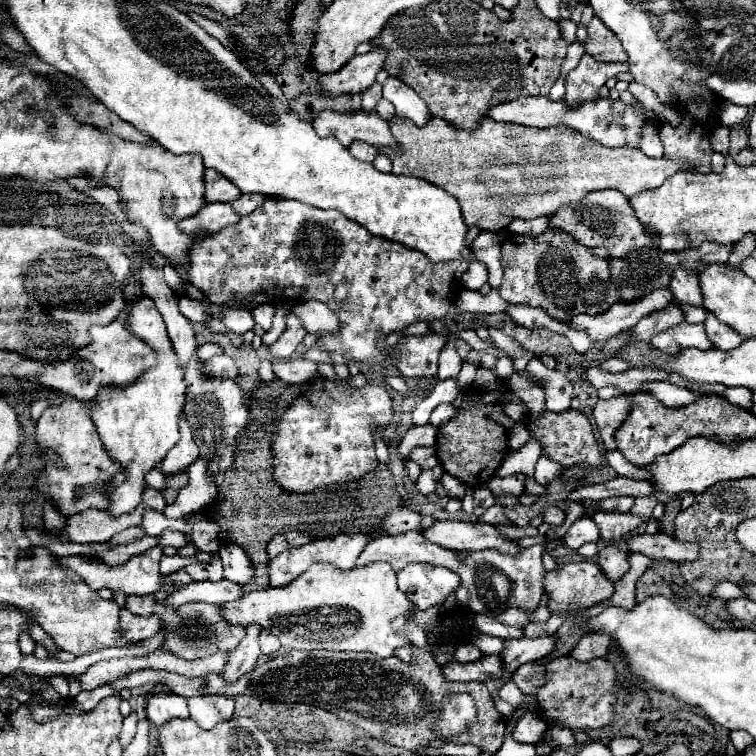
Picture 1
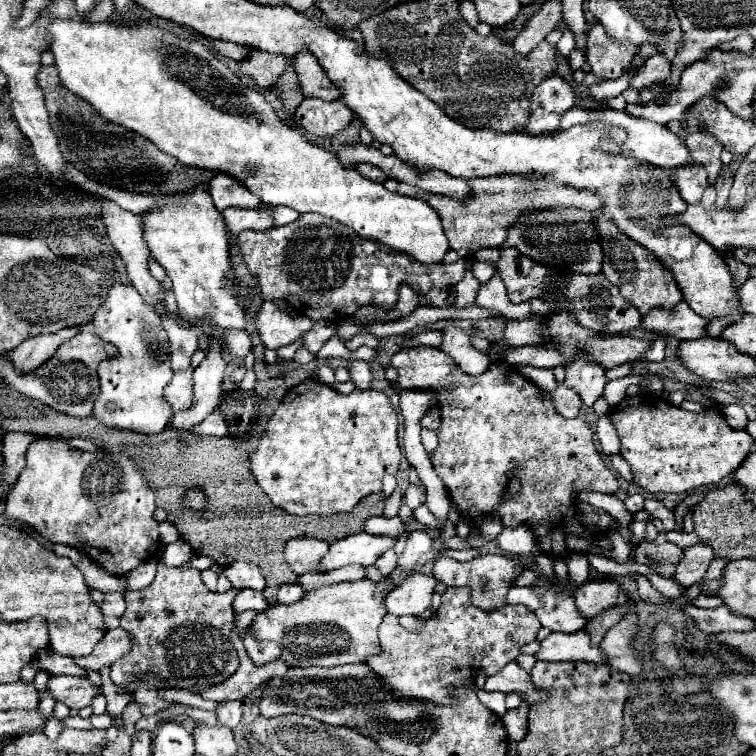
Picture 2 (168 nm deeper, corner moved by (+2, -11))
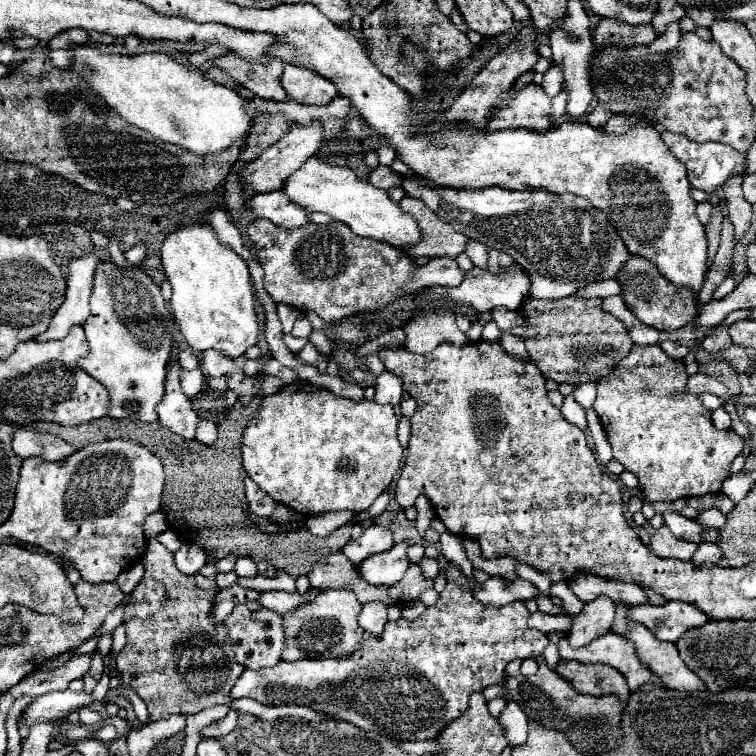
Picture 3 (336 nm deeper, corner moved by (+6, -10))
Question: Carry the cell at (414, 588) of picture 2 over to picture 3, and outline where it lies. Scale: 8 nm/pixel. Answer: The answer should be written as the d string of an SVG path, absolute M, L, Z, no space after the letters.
M370 601L362 607L360 615L358 615L358 623L362 629L374 633L374 635L380 635L382 633L382 627L384 623L388 621L388 605L382 603L382 601Z

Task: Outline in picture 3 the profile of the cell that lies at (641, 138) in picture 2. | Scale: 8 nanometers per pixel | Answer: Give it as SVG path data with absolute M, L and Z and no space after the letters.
M670 131L660 133L662 141L666 143L666 147L678 157L678 161L686 167L688 173L688 181L692 183L692 187L702 189L706 193L712 193L716 187L720 187L730 175L742 173L744 171L744 155L738 155L738 151L734 151L730 145L722 145L722 143L696 143L686 139L686 135L674 135Z

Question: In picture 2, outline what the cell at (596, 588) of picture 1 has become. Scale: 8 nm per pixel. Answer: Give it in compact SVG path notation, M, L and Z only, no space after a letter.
M514 586L510 596L506 596L506 604L524 604L528 606L540 620L540 624L552 632L578 632L586 626L586 620L578 614L574 598L568 592L554 594L552 588L540 598L532 588Z

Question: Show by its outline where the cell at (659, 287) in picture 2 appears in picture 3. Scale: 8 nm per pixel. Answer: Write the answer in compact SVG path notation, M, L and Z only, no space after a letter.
M630 255L630 259L620 267L616 281L622 285L624 303L640 323L654 329L678 329L690 323L690 315L694 315L694 297L678 297L678 289L666 277L662 277L648 259Z

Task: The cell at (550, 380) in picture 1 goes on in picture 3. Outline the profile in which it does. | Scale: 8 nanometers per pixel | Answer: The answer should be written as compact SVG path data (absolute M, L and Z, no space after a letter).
M566 395L564 397L564 403L560 407L562 411L562 417L570 423L576 423L578 427L586 427L586 415L584 415L584 409L580 407L580 403L574 399L574 395Z

